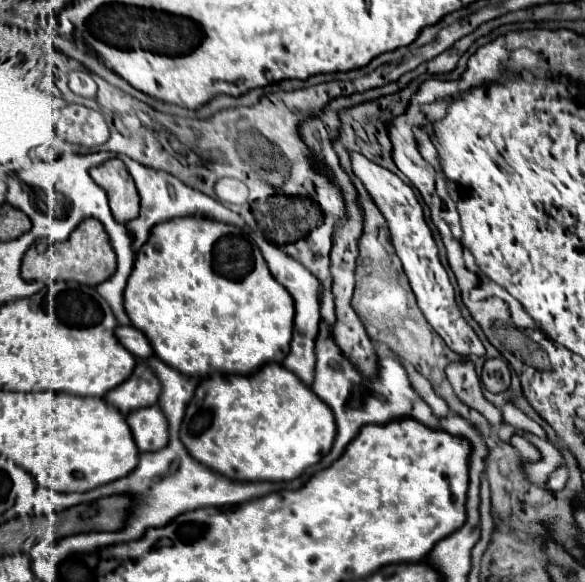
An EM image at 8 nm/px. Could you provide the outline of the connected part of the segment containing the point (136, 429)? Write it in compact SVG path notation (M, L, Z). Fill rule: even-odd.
M158 405L146 407L142 411L132 411L126 417L126 421L128 421L128 425L134 433L134 441L142 453L144 451L158 451L158 449L166 447L168 419Z

